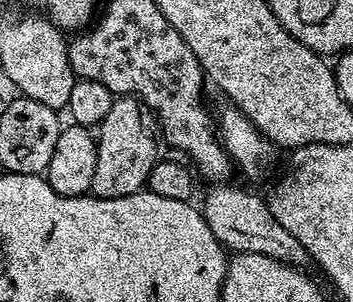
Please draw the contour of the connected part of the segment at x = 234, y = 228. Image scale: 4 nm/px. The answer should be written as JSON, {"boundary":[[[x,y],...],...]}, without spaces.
{"boundary":[[[216,183],[204,197],[202,212],[210,231],[214,231],[225,250],[236,253],[261,253],[270,259],[278,259],[287,265],[304,267],[310,258],[306,247],[270,215],[267,200],[263,196],[255,197],[244,189],[235,189],[232,183]]]}

